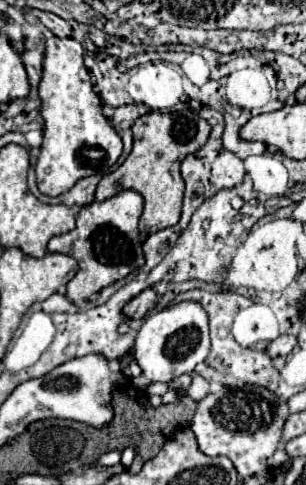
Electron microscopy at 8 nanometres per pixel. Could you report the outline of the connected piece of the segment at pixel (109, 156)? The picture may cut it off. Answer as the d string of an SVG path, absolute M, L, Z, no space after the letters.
M52 36L46 40L44 72L40 80L40 100L42 100L40 114L44 118L44 142L40 146L40 156L36 164L38 190L46 196L58 196L62 192L68 192L80 178L92 174L106 174L122 154L122 138L118 136L110 120L102 114L102 102L94 92L90 82L90 72L84 66L84 54L86 50L82 48L82 44L72 38Z

